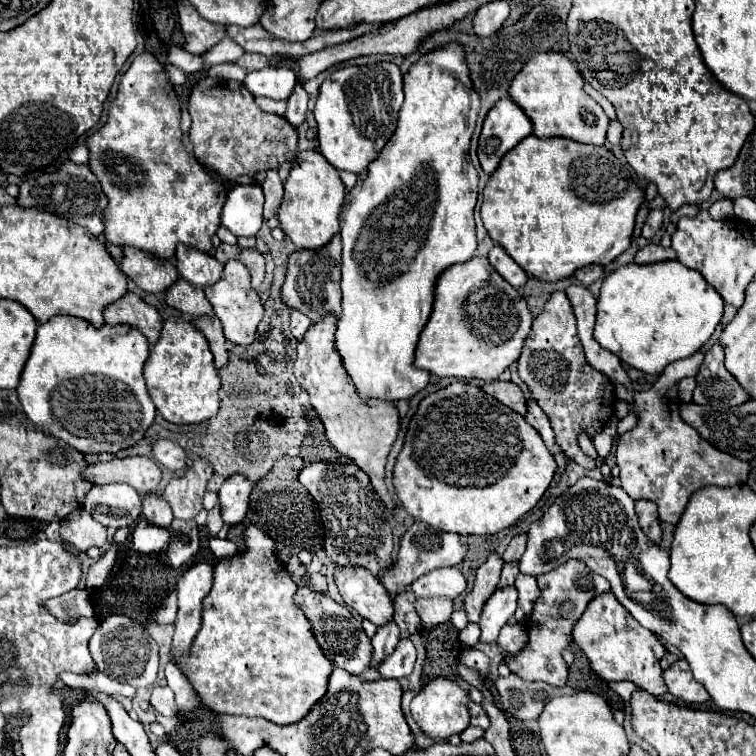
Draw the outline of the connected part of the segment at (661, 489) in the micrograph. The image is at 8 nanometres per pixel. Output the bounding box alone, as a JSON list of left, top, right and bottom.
[616,351,750,525]

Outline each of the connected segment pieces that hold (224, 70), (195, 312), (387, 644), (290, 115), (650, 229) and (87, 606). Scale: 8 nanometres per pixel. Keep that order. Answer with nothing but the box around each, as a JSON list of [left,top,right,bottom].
[[208,63,246,81],[164,277,212,317],[370,623,400,667],[284,83,308,129],[642,209,664,239],[44,589,94,621]]

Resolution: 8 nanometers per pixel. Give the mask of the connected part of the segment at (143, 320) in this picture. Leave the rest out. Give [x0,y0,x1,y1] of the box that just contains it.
[104,293,162,345]

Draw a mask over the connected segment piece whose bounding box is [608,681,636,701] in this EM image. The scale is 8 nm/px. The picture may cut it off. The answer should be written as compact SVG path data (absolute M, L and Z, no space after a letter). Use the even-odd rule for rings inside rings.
M618 681L618 683L608 683L624 701L628 701L630 699L630 695L632 695L632 691L636 689L636 685L634 683L630 683L630 681Z

